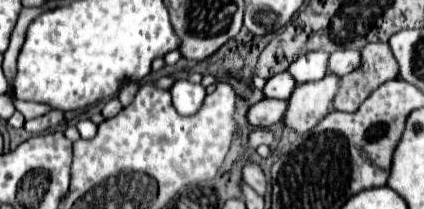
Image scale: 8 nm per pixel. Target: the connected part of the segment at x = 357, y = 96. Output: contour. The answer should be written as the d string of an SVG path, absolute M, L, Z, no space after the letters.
M367 44L361 50L361 66L341 78L341 88L333 100L335 110L355 112L373 90L395 76L399 76L399 64L393 58L389 44Z

